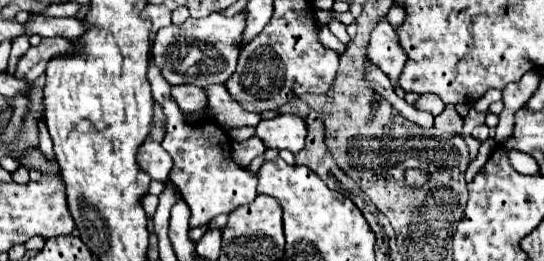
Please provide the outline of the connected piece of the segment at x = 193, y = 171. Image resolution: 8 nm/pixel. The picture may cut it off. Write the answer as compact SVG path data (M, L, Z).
M150 63L148 81L152 85L154 101L160 103L166 113L166 137L162 141L162 147L174 159L174 169L170 173L170 179L174 181L182 199L188 203L188 207L192 211L190 227L206 225L220 213L230 213L232 209L236 209L240 205L252 203L258 195L256 193L258 177L250 175L246 169L238 167L230 159L228 135L224 135L224 131L216 123L204 123L204 125L186 123L182 113L178 111L176 101L172 99L168 81L162 77L162 71L154 63Z

